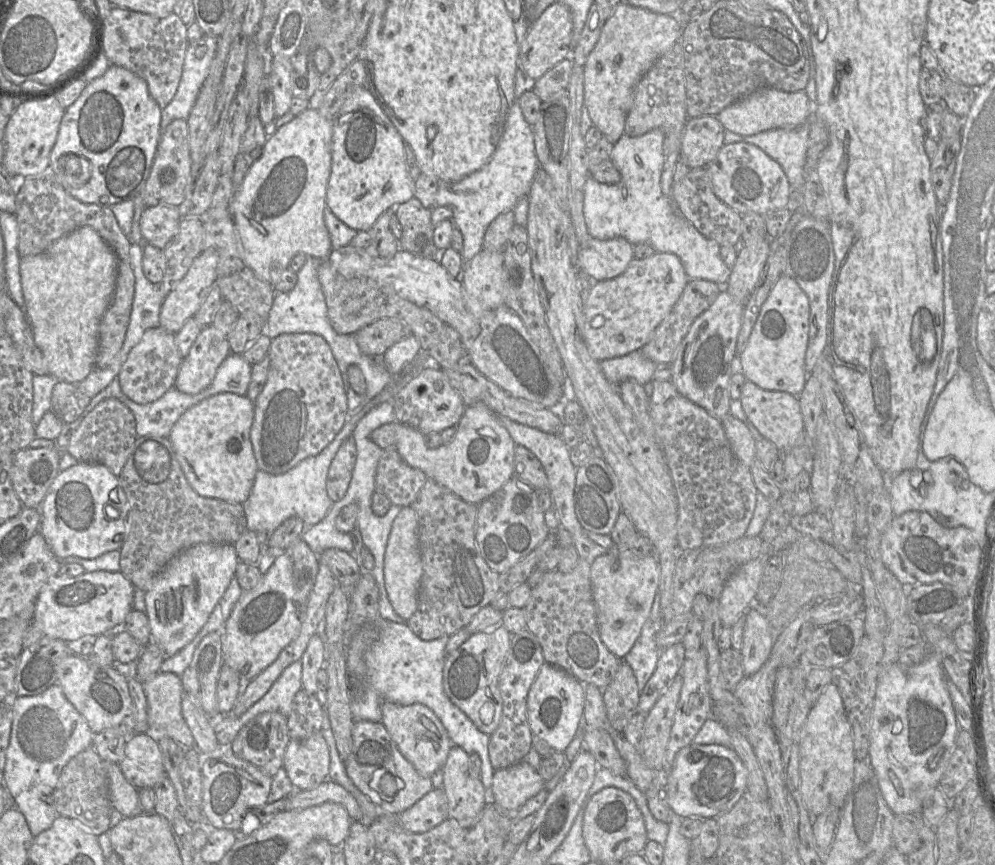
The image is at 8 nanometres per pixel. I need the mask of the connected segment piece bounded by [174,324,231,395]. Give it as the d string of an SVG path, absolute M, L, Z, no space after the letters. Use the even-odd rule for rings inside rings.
M212 324L204 327L182 361L174 387L189 395L195 395L206 389L213 382L217 369L231 353L227 337Z

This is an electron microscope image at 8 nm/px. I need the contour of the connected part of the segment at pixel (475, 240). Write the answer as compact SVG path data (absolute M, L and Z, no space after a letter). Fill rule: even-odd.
M518 57L514 86L515 102L490 160L460 181L439 181L435 206L452 208L452 221L463 237L463 250L460 255L464 263L469 262L483 249L484 235L490 223L501 213L513 211L517 201L523 196L528 196L535 173L540 167L532 126L526 122L518 102L520 96L527 91L527 77L529 76L524 72Z

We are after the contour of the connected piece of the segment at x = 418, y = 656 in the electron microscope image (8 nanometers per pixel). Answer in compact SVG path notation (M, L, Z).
M377 618L375 621L366 621L356 625L353 628L353 631L365 623L369 624L375 630L376 635L368 644L368 649L365 653L366 677L361 685L358 682L356 687L354 687L354 690L352 689L351 712L353 716L353 723L357 720L381 722L381 705L384 702L392 702L399 705L419 703L427 706L441 721L453 745L461 747L468 754L477 753L479 755L481 760L480 778L485 787L486 803L494 803L491 785L495 770L489 758L488 745L490 736L481 732L471 719L448 698L443 689L443 669L447 657L445 647L449 636L442 636L428 641L422 640L410 629L407 624L397 623L382 618Z

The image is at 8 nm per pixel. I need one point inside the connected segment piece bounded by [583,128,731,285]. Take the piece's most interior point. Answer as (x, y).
(635, 208)

